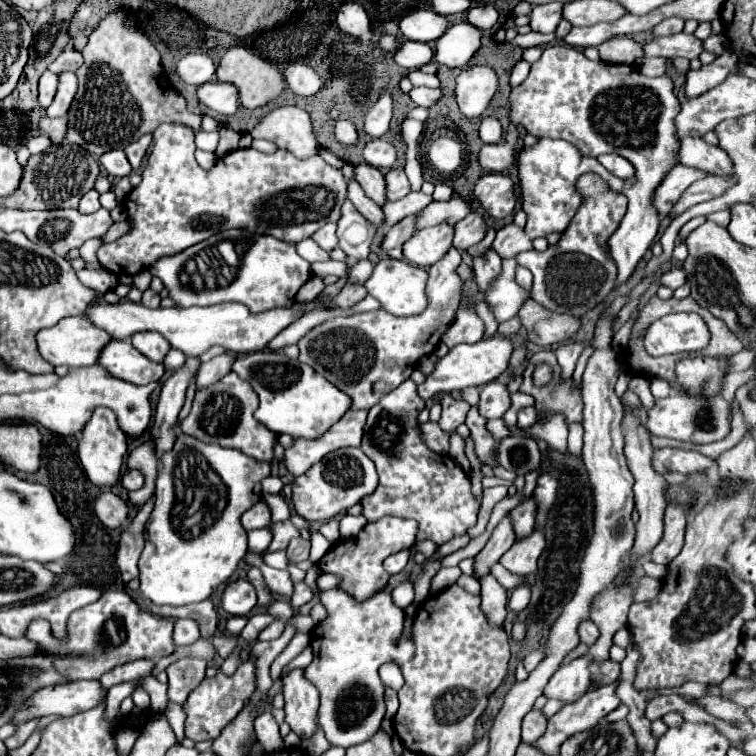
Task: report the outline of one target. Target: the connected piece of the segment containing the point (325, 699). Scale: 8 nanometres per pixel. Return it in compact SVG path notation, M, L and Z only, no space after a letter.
M330 589L320 593L320 603L326 607L328 617L314 627L310 635L310 645L314 651L314 661L304 669L306 679L314 683L320 691L320 709L318 709L318 723L320 729L324 731L326 739L332 745L340 747L352 747L358 745L370 735L374 735L380 729L380 723L386 713L386 703L384 703L384 683L378 677L378 669L384 663L392 663L390 649L394 643L398 643L402 635L402 623L404 623L404 611L394 607L392 597L388 591L380 591L374 597L370 597L364 603L356 603L348 593L339 589Z

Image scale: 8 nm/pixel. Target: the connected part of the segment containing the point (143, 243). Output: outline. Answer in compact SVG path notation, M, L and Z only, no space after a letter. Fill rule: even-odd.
M166 123L154 131L154 149L144 167L142 183L124 199L134 227L96 253L100 265L110 273L136 275L160 257L180 253L226 229L248 229L298 243L322 225L340 219L346 179L320 155L298 159L282 149L272 155L240 149L226 153L210 171L204 171L194 159L194 138L194 131L186 125ZM162 205L168 205L168 223Z

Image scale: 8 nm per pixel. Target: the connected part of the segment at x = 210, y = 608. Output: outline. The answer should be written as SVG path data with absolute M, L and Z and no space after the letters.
M206 599L202 603L188 605L188 607L164 607L164 613L154 613L154 615L194 619L198 623L198 627L202 629L202 639L212 637L216 631L216 625L218 625L218 615L216 615L216 609L210 599Z

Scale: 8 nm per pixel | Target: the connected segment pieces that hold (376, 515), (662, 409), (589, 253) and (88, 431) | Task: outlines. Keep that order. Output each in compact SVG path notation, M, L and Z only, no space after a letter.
M412 379L404 381L400 387L384 395L372 409L364 427L364 439L362 439L362 451L374 461L380 481L378 487L374 489L372 495L366 495L362 499L362 515L370 521L378 521L386 515L392 517L402 517L402 519L414 519L418 523L418 535L416 541L430 539L436 545L442 545L450 541L452 537L464 535L470 527L476 523L476 515L480 509L480 503L472 495L470 479L468 475L452 461L452 457L446 455L436 455L432 453L424 441L420 439L420 429L418 429L418 413L424 409L424 401L416 393L416 383Z
M672 393L666 399L656 399L654 407L648 411L646 427L656 437L666 437L674 441L690 443L712 443L720 441L730 433L728 423L728 403L718 397L690 397L684 393Z
M584 173L578 179L578 193L582 195L582 205L578 207L570 227L562 233L560 243L550 245L546 251L526 251L522 255L518 255L518 265L524 265L532 271L534 275L534 285L532 285L532 299L542 303L546 309L556 311L556 313L570 313L576 317L582 317L584 313L588 313L590 309L594 309L596 305L600 305L608 293L614 289L614 281L616 281L616 265L610 259L608 251L604 247L600 247L596 237L610 237L614 233L614 229L618 227L618 223L622 221L624 213L626 213L626 197L622 193L616 193L608 187L608 183L596 175L596 173Z
M98 407L90 423L84 427L82 439L78 443L78 457L80 457L82 467L86 469L88 479L98 487L108 487L108 489L118 485L126 453L128 453L128 441L126 441L126 435L118 427L116 415L106 407Z

